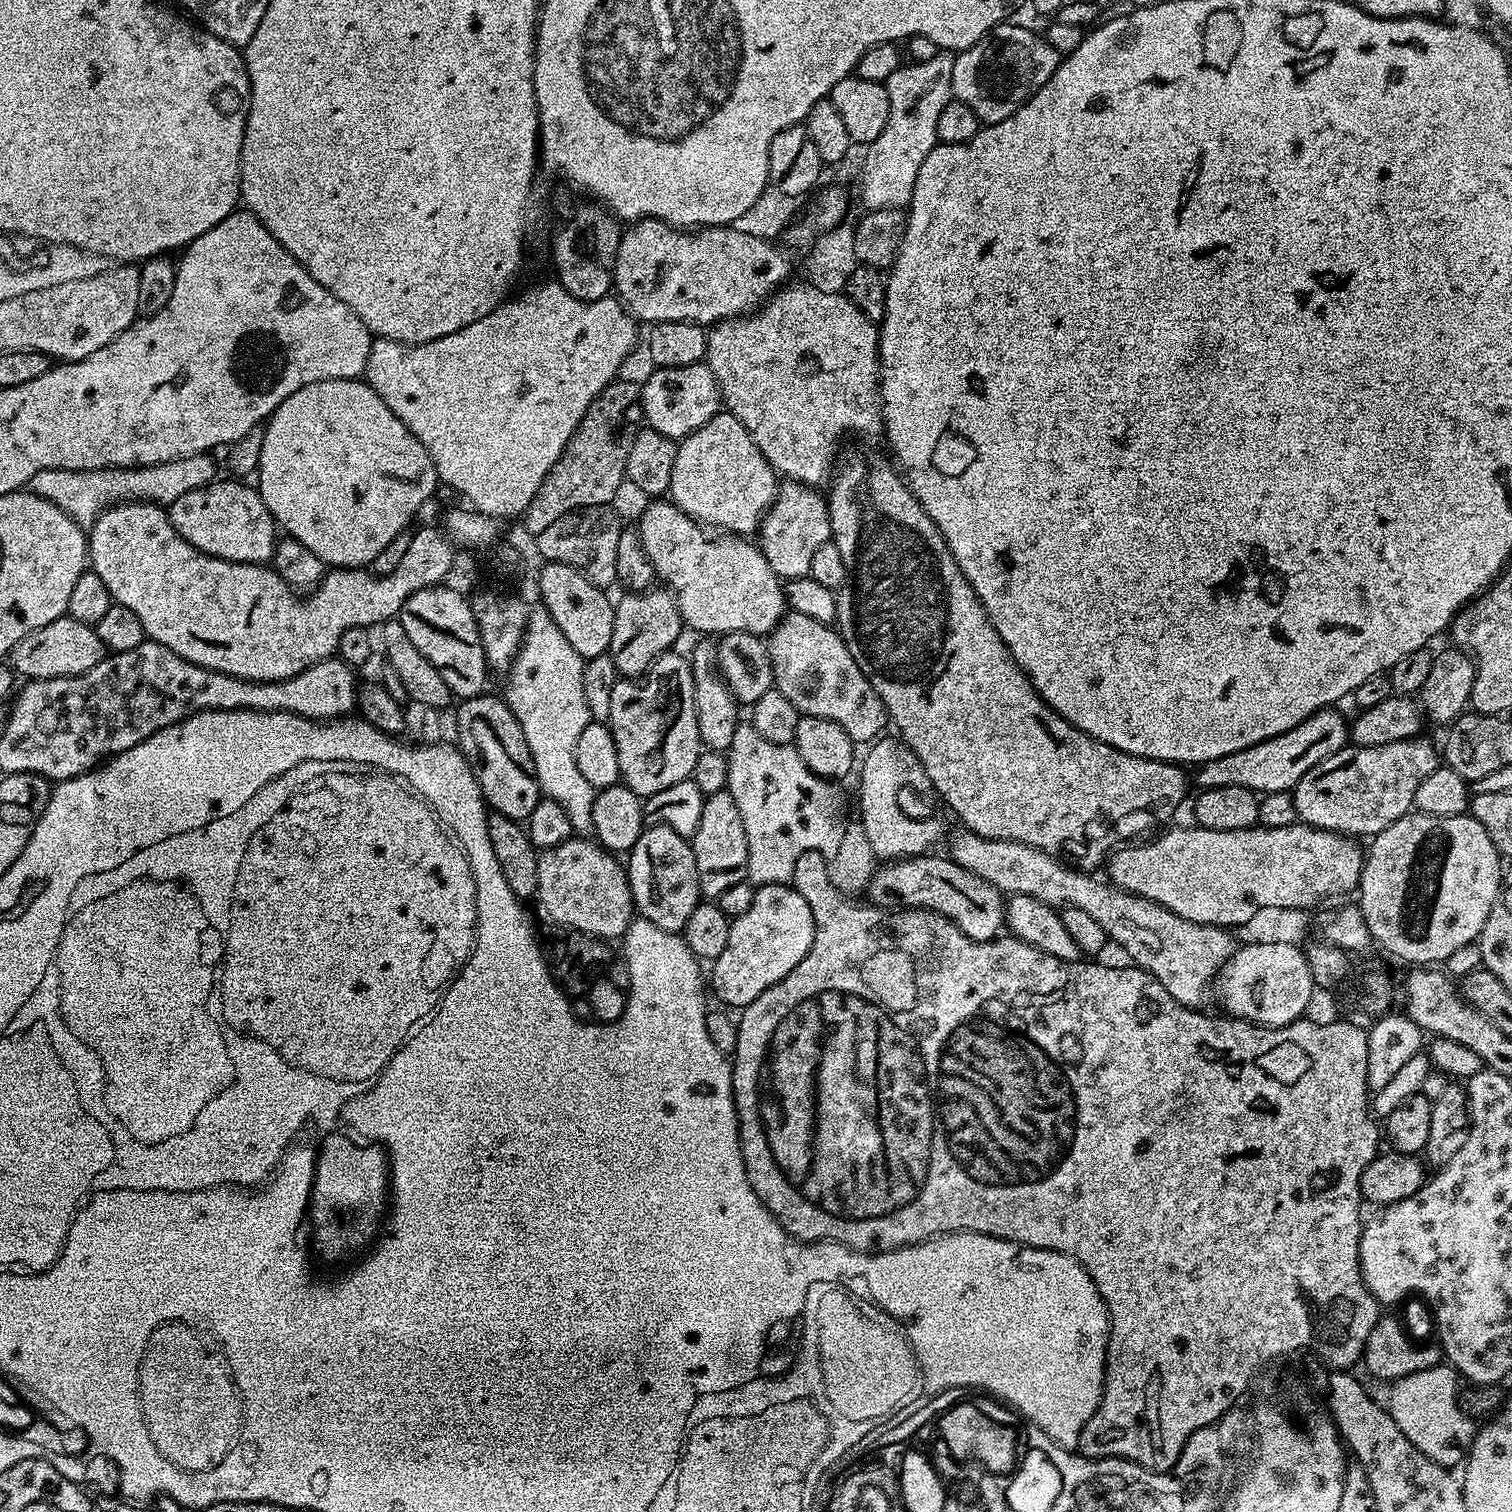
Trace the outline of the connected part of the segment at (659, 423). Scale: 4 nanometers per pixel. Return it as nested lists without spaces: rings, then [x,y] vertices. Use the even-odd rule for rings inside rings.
[[[701,362],[677,368],[656,368],[648,381],[640,384],[639,411],[644,411],[643,423],[658,434],[674,441],[681,441],[694,430],[706,426],[710,418],[721,411],[722,401],[716,379],[707,363]]]

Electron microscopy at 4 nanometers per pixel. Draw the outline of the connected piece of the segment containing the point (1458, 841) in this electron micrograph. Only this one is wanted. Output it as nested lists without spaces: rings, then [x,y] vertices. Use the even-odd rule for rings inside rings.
[[[1413,811],[1407,816],[1398,818],[1386,830],[1382,830],[1371,841],[1372,844],[1366,848],[1364,858],[1364,869],[1360,875],[1360,887],[1358,889],[1358,907],[1360,913],[1364,915],[1364,921],[1368,927],[1368,935],[1373,941],[1376,940],[1388,952],[1393,952],[1400,960],[1412,964],[1408,966],[1436,966],[1454,950],[1459,950],[1461,946],[1479,941],[1482,926],[1486,926],[1486,918],[1490,918],[1490,906],[1494,906],[1494,898],[1500,889],[1500,878],[1502,875],[1502,857],[1500,851],[1490,842],[1490,834],[1482,830],[1482,822],[1478,822],[1472,815],[1465,814],[1462,816],[1427,816],[1425,812]]]

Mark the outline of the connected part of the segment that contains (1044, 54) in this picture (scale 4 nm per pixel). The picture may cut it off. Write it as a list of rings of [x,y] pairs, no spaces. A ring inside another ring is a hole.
[[[1005,22],[992,29],[988,35],[984,36],[974,46],[965,48],[963,52],[956,56],[954,70],[952,71],[952,95],[957,100],[961,100],[984,124],[997,124],[1010,114],[1018,111],[1025,104],[1029,96],[1033,96],[1039,88],[1046,86],[1058,70],[1061,62],[1060,53],[1050,46],[1043,35],[1031,32],[1028,28],[1023,28],[1020,24]]]

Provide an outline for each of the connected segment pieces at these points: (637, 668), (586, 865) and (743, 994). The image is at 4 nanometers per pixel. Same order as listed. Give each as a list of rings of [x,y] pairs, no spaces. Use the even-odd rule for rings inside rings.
[[[663,587],[647,592],[628,592],[614,604],[614,634],[610,634],[607,656],[614,662],[617,673],[624,678],[639,678],[648,671],[663,652],[669,651],[680,636],[682,621],[676,598]]]
[[[571,838],[553,848],[545,848],[537,858],[538,884],[535,899],[540,900],[544,912],[556,926],[573,928],[576,932],[585,932],[598,936],[605,942],[623,937],[634,919],[632,891],[628,885],[628,874],[623,863],[620,864],[613,853],[603,849],[592,838]]]
[[[791,883],[759,885],[754,902],[750,902],[750,910],[732,920],[726,950],[722,950],[722,954],[718,954],[711,965],[711,991],[713,988],[717,998],[729,1004],[724,1006],[742,1010],[754,1002],[758,994],[782,982],[782,978],[786,978],[786,974],[790,974],[790,970],[794,970],[794,966],[806,958],[814,942],[815,929],[814,914],[810,914],[806,898],[802,898],[802,894],[798,894]]]

